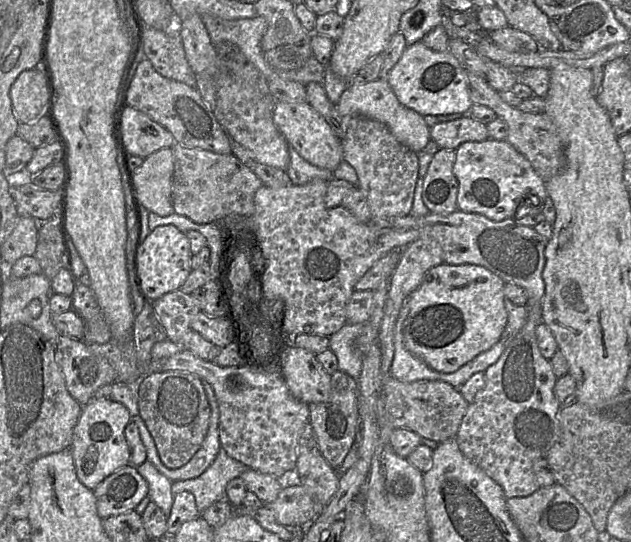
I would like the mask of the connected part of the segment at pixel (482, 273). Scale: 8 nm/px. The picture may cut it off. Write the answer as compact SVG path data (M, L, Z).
M442 263L431 268L421 285L404 301L397 322L402 322L403 343L414 356L432 369L453 373L496 344L508 321L503 280L483 266Z

